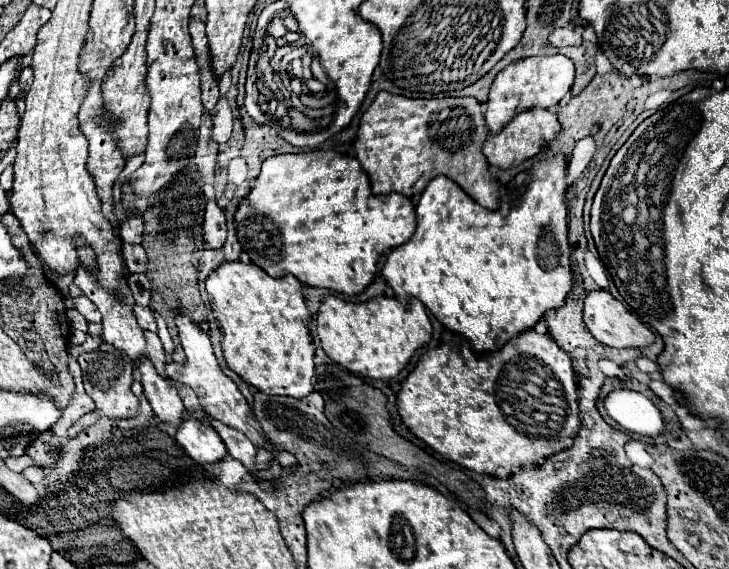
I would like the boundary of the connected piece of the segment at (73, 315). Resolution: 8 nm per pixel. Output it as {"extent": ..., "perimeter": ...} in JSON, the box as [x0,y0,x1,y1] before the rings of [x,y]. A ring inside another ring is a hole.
{"extent":[68,311,88,333],"perimeter":[[[68,311],[68,321],[70,321],[70,327],[87,333],[88,321],[78,313],[78,311]]]}

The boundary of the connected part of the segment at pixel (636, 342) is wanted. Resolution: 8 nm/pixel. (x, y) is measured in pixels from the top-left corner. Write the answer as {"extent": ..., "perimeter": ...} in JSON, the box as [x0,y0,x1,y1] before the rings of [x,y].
{"extent":[584,289,654,347],"perimeter":[[[598,289],[586,295],[584,301],[584,325],[586,329],[608,347],[646,347],[654,341],[652,329],[644,327],[640,319],[636,319],[620,301],[616,301],[608,291]]]}

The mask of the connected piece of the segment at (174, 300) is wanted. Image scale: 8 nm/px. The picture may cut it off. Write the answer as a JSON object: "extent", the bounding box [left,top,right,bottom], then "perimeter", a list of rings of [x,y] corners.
{"extent":[142,167,208,363],"perimeter":[[[186,167],[160,189],[160,193],[152,199],[148,199],[148,211],[144,213],[144,237],[142,247],[148,255],[148,279],[152,285],[152,303],[150,307],[160,313],[170,329],[172,341],[174,341],[174,361],[186,363],[180,339],[178,339],[178,327],[174,323],[176,311],[182,311],[192,323],[198,327],[204,327],[208,323],[206,307],[198,293],[198,265],[206,249],[204,241],[204,229],[202,229],[202,217],[204,217],[204,205],[206,197],[202,193],[202,181],[194,167]]]}

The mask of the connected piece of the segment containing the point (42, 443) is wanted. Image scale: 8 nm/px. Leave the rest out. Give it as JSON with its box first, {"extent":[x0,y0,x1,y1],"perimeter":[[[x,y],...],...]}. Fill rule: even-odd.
{"extent":[26,429,62,471],"perimeter":[[[46,429],[44,433],[38,433],[38,437],[26,447],[26,455],[32,457],[34,467],[42,467],[44,471],[50,471],[62,459],[62,443],[52,433],[52,429]]]}

